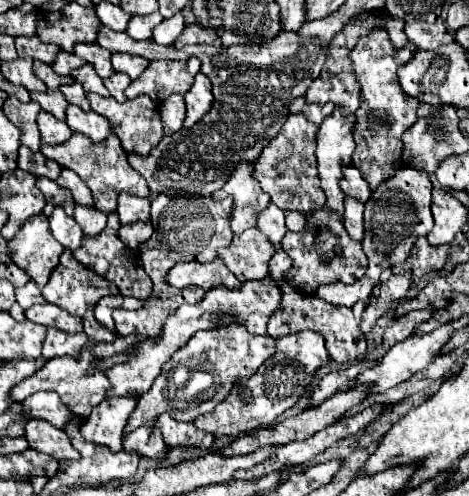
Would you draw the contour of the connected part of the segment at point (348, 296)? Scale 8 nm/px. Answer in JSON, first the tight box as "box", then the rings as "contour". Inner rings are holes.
{"box":[314,166,433,308],"contour":[[[405,166],[395,172],[393,178],[381,182],[375,190],[371,200],[365,202],[365,240],[363,252],[367,252],[369,266],[361,280],[349,284],[323,284],[314,295],[335,306],[353,308],[355,302],[365,302],[371,296],[373,286],[379,284],[379,276],[383,270],[393,268],[395,264],[409,258],[409,252],[419,236],[427,236],[433,228],[433,214],[431,214],[431,178],[423,170],[415,170]]]}

